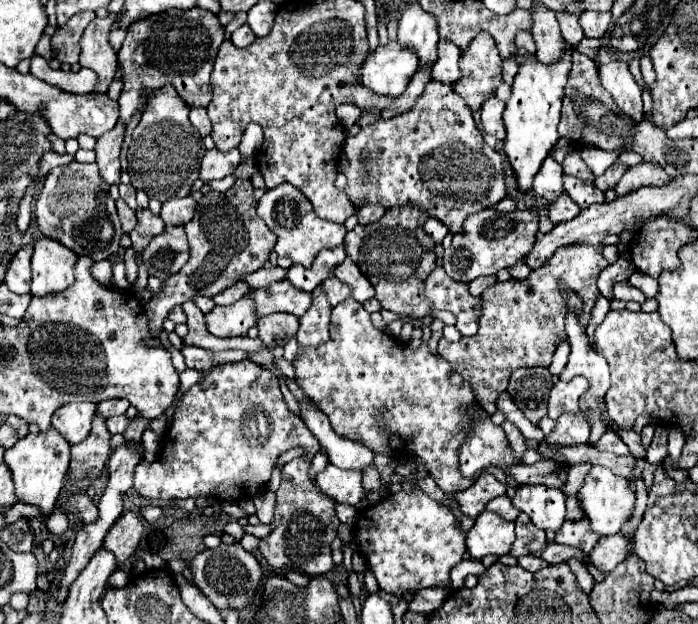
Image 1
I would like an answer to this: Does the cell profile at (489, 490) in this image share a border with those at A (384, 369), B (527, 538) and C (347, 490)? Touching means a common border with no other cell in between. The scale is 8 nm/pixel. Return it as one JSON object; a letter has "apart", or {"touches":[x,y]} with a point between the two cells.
{"A":{"touches":[462,489]},"B":"apart","C":"apart"}

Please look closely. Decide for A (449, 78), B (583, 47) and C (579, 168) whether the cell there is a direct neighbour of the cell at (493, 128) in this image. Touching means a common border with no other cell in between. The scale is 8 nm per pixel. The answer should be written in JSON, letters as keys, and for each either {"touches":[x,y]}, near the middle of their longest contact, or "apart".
{"A":"apart","B":"apart","C":"apart"}

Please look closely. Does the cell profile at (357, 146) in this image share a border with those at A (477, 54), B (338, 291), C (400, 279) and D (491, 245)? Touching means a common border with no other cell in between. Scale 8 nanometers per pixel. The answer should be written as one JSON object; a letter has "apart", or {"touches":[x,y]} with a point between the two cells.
{"A":{"touches":[462,98]},"B":"apart","C":{"touches":[411,205]},"D":{"touches":[470,215]}}

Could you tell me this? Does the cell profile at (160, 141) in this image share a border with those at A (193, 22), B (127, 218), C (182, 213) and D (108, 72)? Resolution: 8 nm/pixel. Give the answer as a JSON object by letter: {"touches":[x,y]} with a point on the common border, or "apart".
{"A":{"touches":[175,91]},"B":"apart","C":{"touches":[176,196]},"D":"apart"}

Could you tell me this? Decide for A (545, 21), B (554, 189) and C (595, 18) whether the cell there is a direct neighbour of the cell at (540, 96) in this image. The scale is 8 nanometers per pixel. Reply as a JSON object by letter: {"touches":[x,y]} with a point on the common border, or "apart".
{"A":{"touches":[552,63]},"B":{"touches":[538,171]},"C":"apart"}

